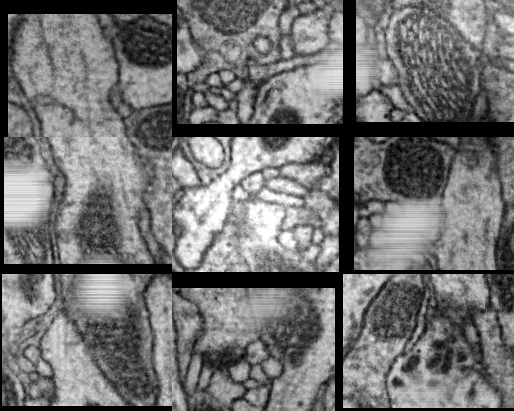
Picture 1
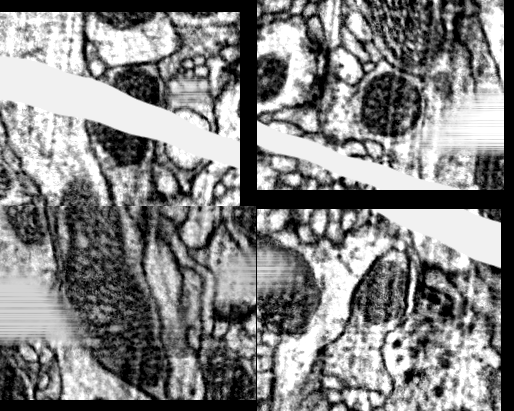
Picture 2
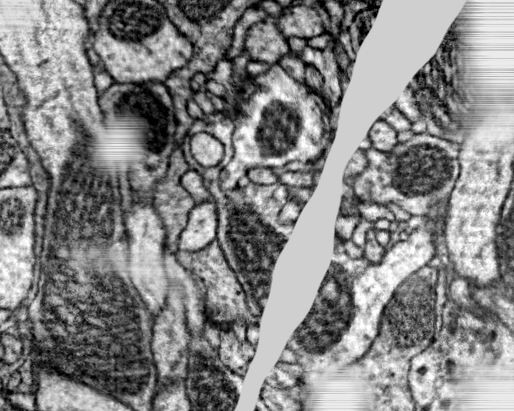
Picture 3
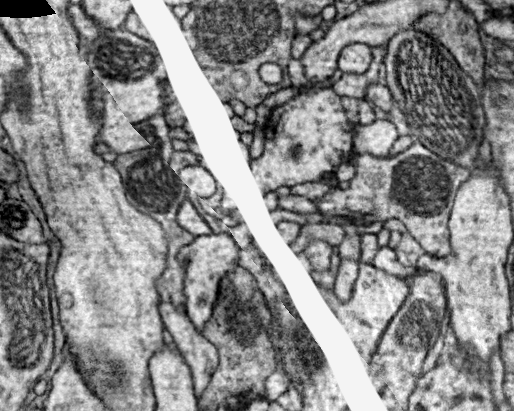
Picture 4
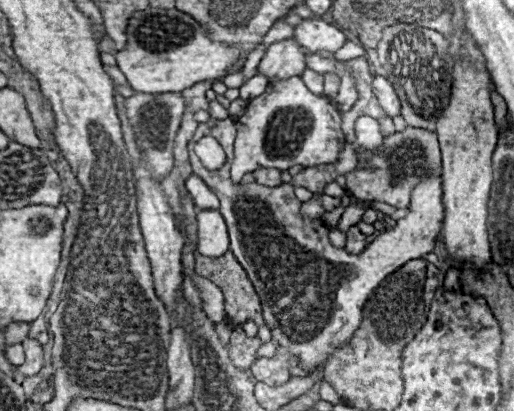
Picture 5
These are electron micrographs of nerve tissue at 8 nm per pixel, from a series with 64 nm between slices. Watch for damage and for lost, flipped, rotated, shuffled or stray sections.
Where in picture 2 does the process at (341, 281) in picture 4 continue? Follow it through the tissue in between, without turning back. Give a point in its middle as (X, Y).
(319, 223)

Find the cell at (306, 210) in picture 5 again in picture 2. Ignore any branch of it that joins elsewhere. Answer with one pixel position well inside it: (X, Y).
(278, 219)

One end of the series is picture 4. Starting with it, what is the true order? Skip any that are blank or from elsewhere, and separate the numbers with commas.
4, 1, 2, 3, 5

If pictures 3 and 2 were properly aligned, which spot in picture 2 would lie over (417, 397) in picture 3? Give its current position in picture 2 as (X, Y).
(393, 368)

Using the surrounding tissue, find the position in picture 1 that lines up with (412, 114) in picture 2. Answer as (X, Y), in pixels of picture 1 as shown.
(435, 177)

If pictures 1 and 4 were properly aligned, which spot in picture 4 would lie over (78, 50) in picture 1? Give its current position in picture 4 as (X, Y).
(68, 93)

